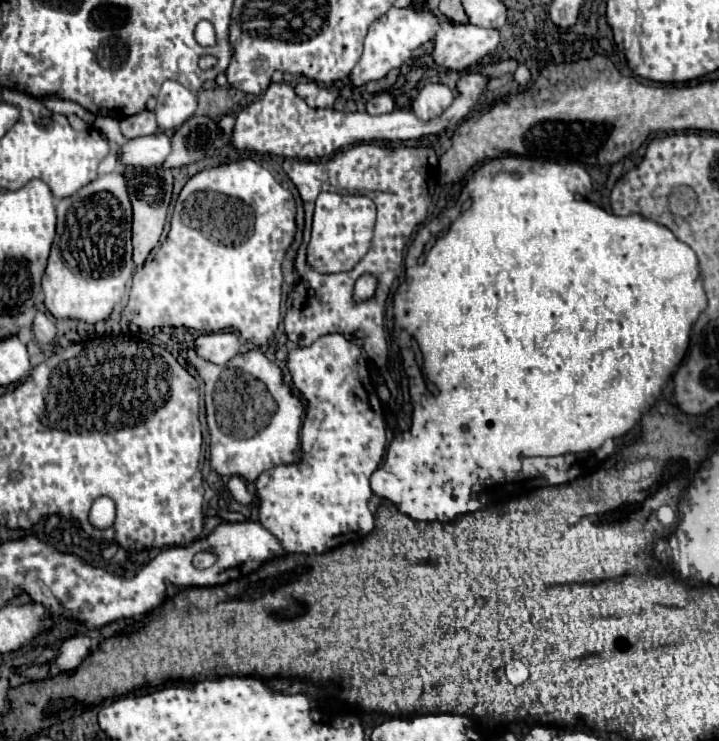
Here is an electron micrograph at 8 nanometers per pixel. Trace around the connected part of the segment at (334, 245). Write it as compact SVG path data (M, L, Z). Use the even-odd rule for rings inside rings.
M319 193L313 213L311 241L307 247L307 263L321 273L351 271L371 247L375 225L375 203L363 195Z

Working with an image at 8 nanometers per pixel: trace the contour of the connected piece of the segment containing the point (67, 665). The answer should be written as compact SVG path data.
M77 635L77 637L71 637L63 643L61 647L61 653L57 655L57 665L63 669L63 671L71 671L75 667L81 665L81 661L87 657L89 653L89 647L91 647L91 639L85 637L85 635Z

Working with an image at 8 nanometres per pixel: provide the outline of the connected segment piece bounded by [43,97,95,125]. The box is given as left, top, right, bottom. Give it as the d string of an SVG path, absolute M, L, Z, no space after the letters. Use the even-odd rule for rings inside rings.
M53 97L43 99L43 103L47 105L47 109L51 109L51 111L55 111L55 113L61 113L61 115L77 115L77 117L81 117L83 121L87 121L89 125L95 123L95 115L93 115L91 111L87 111L85 107L81 107L79 103L65 101L65 99L53 99Z

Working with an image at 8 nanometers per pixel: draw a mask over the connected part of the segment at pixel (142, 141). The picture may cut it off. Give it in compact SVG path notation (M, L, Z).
M165 133L135 137L119 147L119 163L133 167L157 167L171 151L171 139Z

